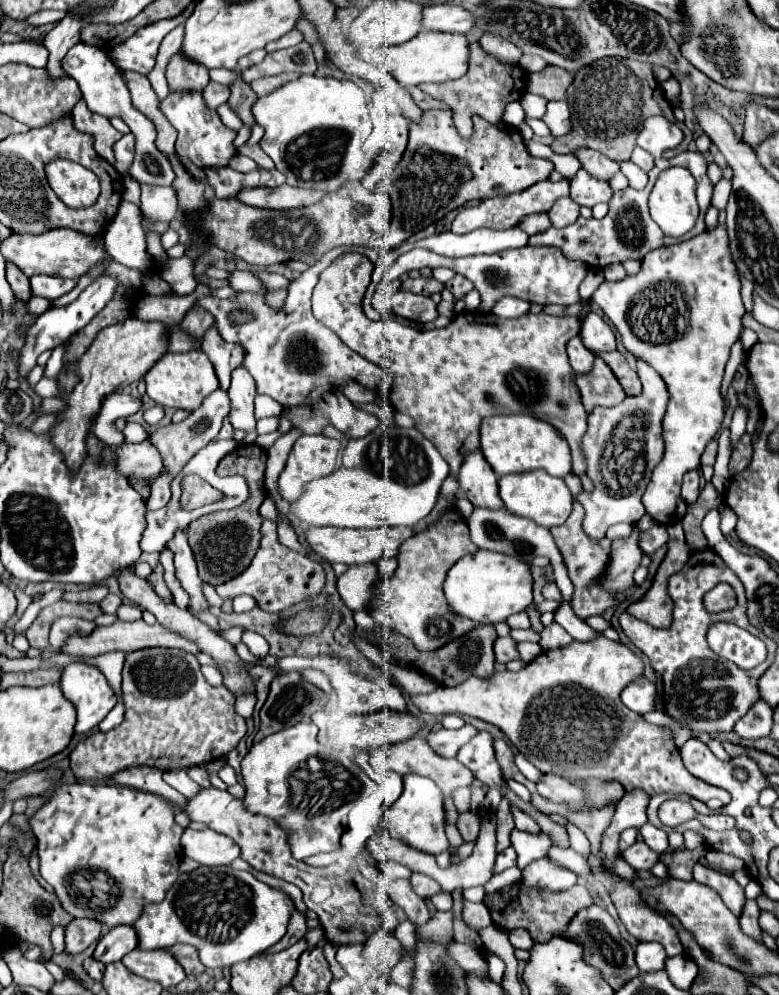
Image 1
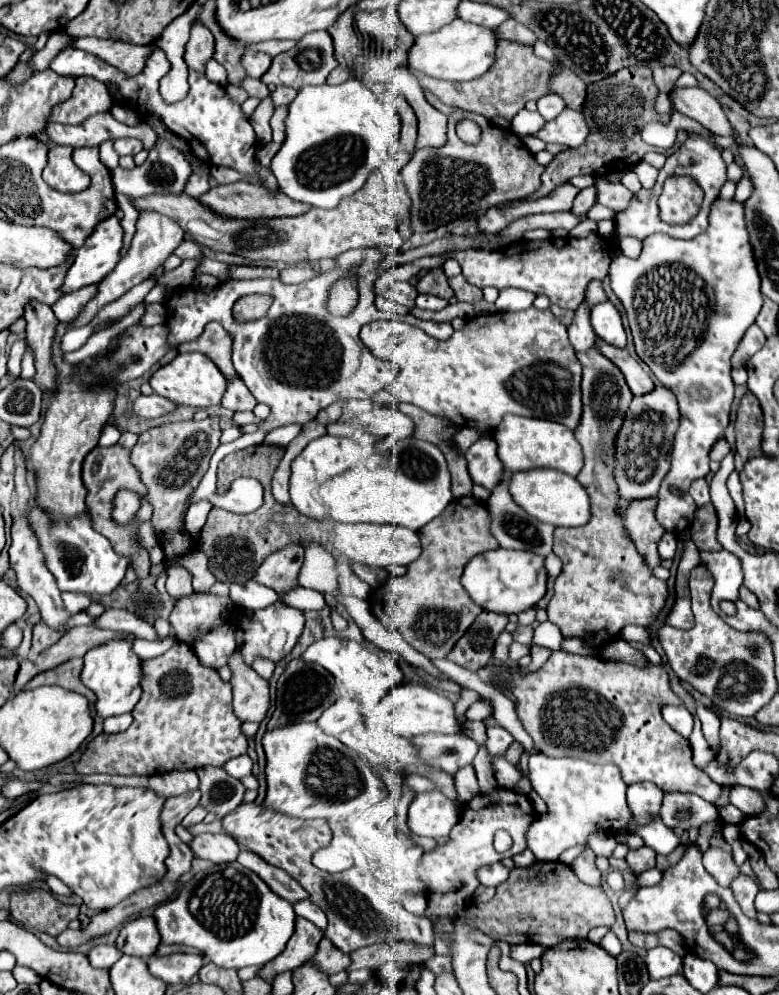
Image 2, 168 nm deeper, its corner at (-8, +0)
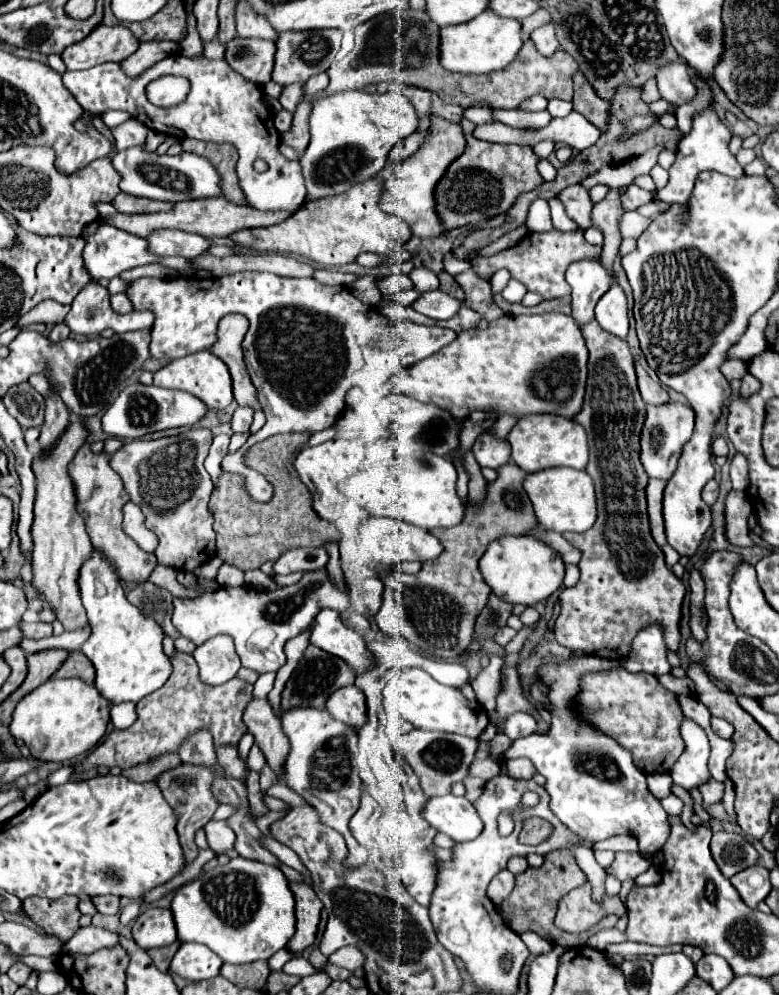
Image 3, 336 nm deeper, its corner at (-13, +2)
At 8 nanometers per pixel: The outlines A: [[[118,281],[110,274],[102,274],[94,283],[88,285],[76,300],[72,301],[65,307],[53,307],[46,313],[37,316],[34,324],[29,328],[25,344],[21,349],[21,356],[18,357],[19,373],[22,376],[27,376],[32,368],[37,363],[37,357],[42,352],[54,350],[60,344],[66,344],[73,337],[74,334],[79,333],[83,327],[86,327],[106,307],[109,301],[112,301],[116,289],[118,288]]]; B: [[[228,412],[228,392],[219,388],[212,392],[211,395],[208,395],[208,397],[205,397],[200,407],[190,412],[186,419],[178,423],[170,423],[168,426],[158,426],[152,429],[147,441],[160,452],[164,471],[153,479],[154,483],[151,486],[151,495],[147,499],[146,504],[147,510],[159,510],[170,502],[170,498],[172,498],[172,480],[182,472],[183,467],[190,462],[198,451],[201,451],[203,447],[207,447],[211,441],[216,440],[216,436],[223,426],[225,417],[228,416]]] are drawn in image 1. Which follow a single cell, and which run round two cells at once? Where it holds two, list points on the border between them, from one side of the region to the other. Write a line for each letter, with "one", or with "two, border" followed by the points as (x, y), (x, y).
A: one
B: one

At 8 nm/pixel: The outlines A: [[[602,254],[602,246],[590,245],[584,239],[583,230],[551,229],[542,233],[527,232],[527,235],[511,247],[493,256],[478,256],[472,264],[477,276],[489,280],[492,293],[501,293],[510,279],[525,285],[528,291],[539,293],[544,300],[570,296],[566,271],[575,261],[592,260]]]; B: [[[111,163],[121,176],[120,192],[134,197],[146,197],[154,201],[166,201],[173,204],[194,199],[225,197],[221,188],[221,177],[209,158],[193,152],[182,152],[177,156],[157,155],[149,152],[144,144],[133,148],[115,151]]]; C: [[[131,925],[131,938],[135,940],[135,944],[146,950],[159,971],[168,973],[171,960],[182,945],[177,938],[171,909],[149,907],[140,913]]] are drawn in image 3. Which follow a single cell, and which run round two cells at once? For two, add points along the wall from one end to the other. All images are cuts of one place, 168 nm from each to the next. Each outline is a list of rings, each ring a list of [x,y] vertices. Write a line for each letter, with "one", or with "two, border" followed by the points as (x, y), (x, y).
A: two, border (512, 277), (508, 270), (503, 267), (499, 268), (489, 279)
B: one
C: two, border (177, 940), (164, 946), (146, 950)

